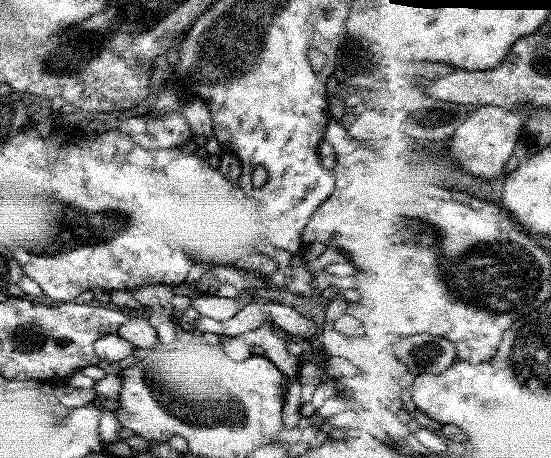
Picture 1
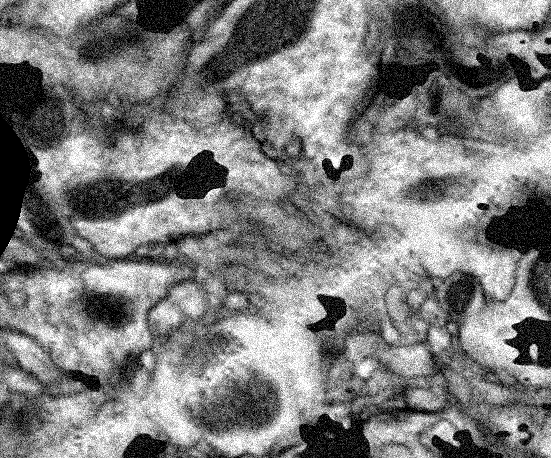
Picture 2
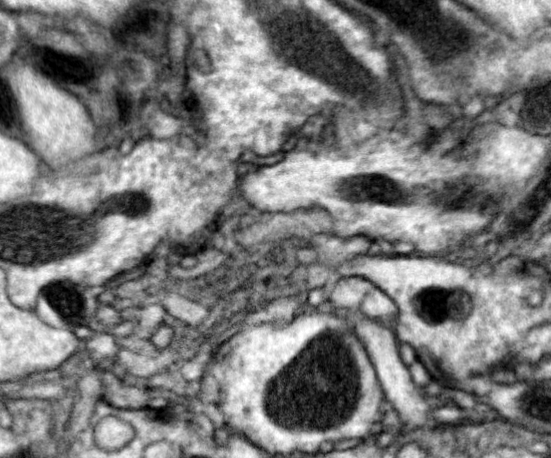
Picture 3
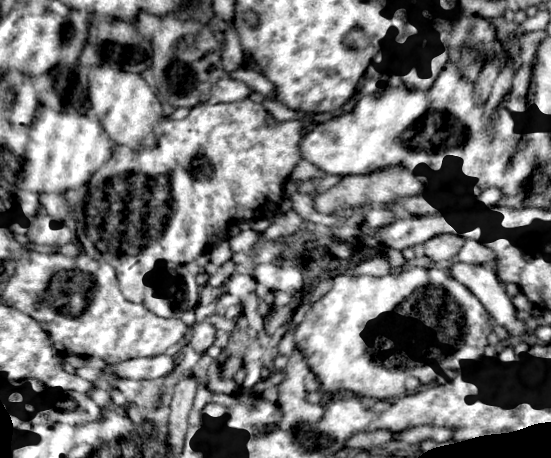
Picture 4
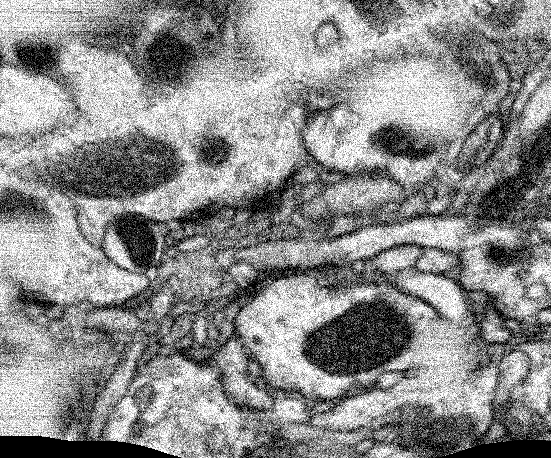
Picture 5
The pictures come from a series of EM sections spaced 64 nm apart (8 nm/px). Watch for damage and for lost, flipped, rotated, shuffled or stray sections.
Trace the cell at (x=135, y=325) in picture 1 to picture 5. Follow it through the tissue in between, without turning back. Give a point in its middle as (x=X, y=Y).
(x=394, y=259)

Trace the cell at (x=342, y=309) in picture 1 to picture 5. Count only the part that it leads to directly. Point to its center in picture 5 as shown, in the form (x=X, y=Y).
(x=244, y=276)

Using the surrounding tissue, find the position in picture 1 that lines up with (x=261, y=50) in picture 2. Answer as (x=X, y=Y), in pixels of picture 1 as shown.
(x=220, y=74)

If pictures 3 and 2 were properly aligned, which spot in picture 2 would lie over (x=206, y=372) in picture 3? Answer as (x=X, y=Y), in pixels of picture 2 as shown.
(x=347, y=370)

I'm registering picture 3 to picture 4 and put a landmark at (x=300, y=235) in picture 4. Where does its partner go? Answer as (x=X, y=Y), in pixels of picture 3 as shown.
(x=223, y=274)

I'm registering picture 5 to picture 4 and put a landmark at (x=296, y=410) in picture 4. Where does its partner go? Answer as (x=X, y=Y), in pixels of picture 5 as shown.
(x=241, y=385)

